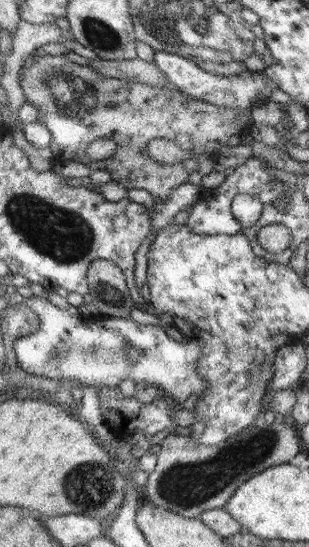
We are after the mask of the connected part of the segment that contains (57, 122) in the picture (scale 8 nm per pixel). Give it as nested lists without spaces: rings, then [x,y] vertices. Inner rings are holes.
[[[48,54],[31,58],[32,60],[28,59],[27,65],[20,69],[19,83],[26,101],[38,109],[38,121],[53,133],[53,145],[57,149],[63,149],[63,153],[59,153],[57,159],[77,159],[91,166],[93,170],[107,170],[115,183],[127,187],[127,190],[144,189],[153,196],[153,202],[156,204],[165,204],[173,190],[189,182],[189,175],[199,169],[200,155],[210,155],[215,159],[220,155],[219,149],[227,144],[227,139],[231,135],[240,136],[244,129],[251,129],[252,121],[248,113],[243,112],[241,108],[217,107],[206,101],[190,98],[169,86],[158,88],[146,83],[107,77],[93,68],[72,63],[65,56]],[[97,137],[108,137],[115,141],[116,153],[108,159],[90,161],[85,155],[85,149]],[[157,138],[170,139],[183,149],[192,152],[194,156],[175,165],[158,164],[146,154],[147,144]],[[65,151],[77,151],[77,157],[69,157],[65,155]]]

